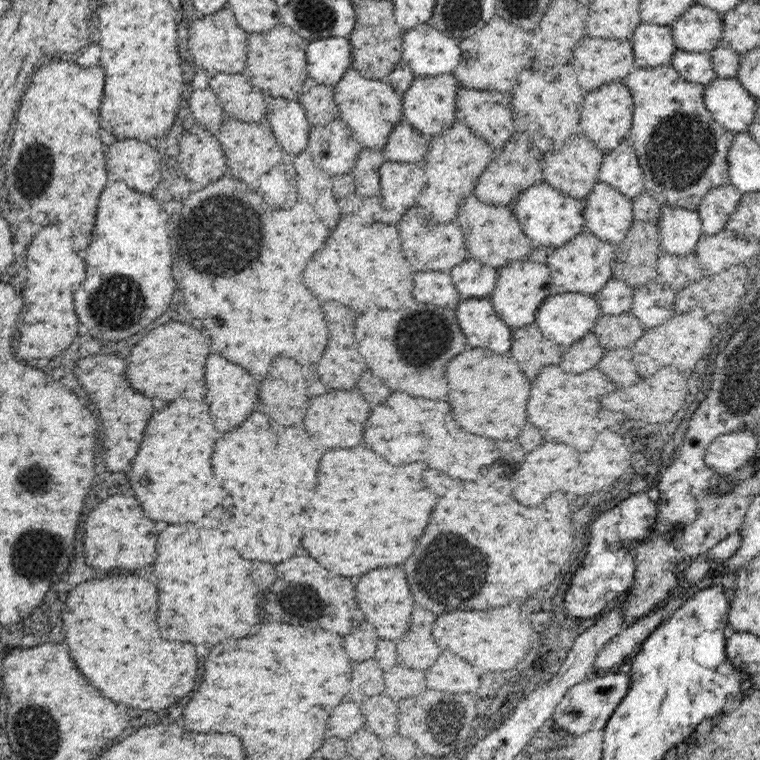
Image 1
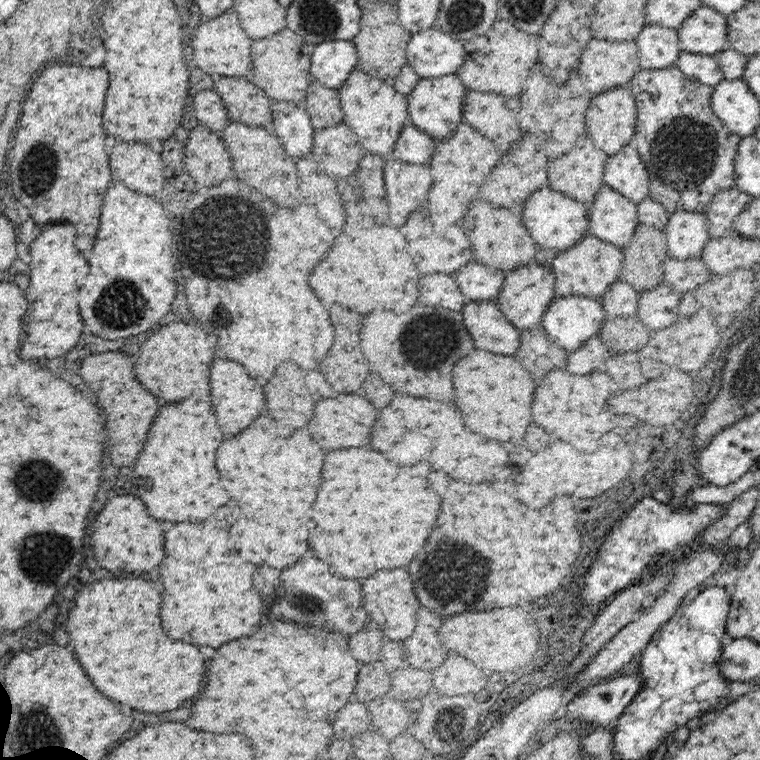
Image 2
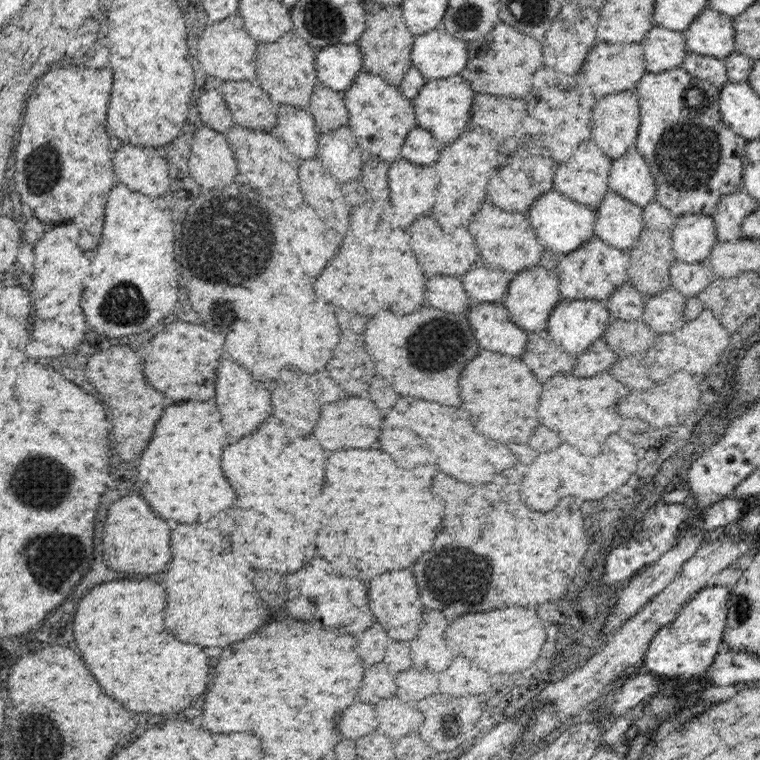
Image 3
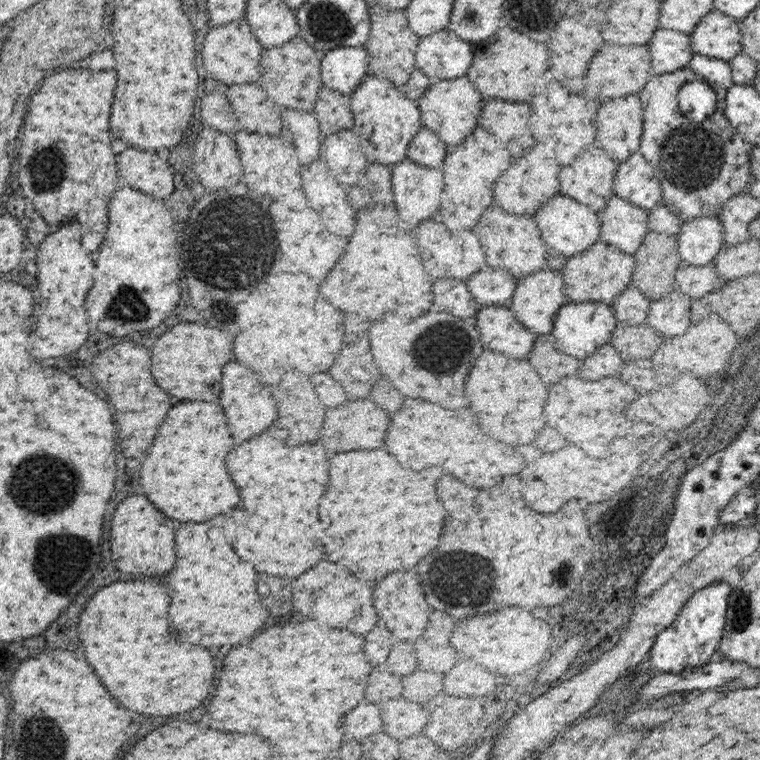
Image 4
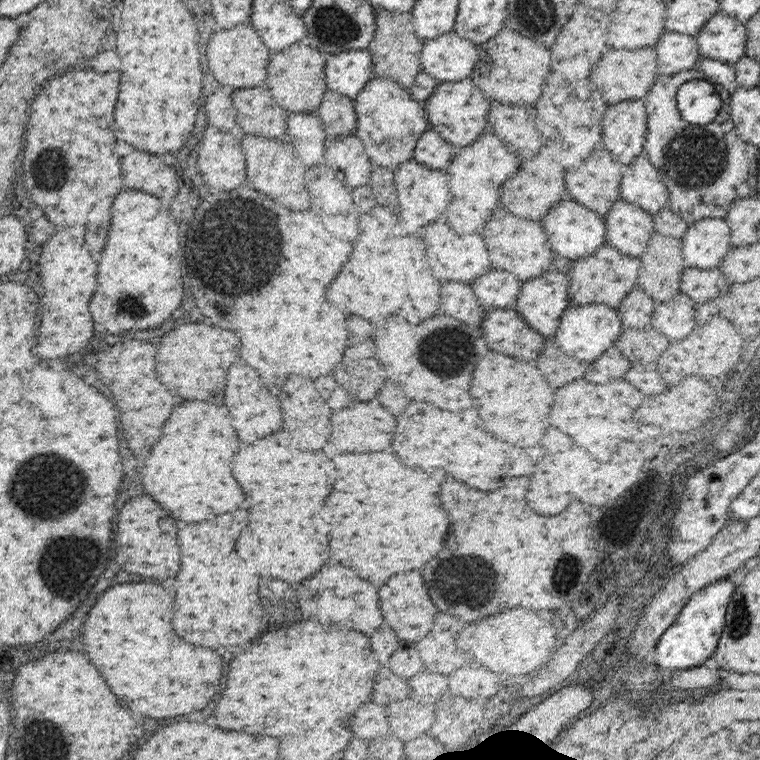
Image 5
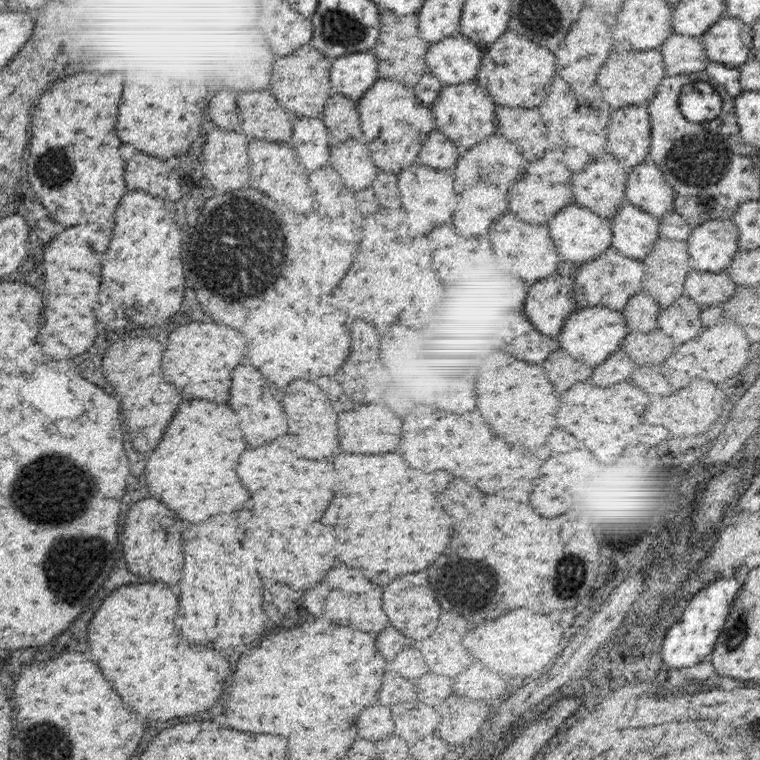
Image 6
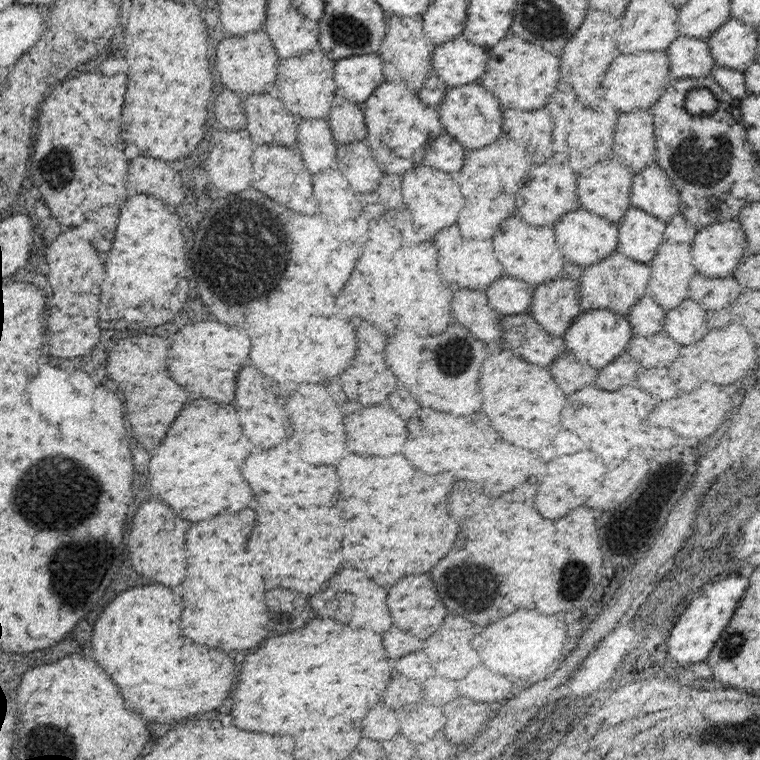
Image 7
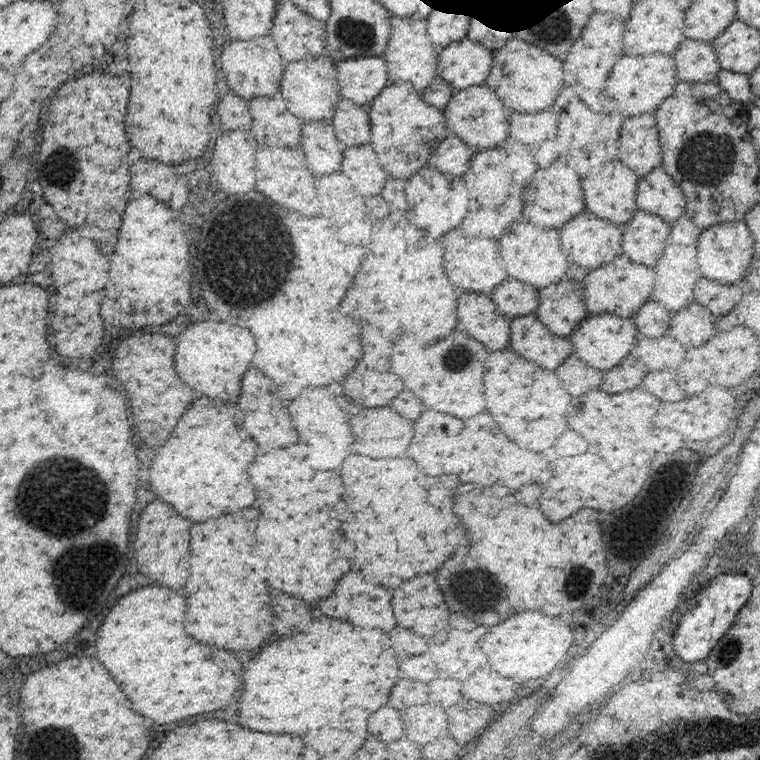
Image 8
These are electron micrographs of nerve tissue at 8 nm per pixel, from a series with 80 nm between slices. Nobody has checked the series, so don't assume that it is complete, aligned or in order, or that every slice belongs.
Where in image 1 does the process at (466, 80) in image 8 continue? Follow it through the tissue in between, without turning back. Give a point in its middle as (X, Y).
(428, 53)

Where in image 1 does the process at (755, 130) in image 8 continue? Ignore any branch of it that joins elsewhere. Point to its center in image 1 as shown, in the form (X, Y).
(731, 104)

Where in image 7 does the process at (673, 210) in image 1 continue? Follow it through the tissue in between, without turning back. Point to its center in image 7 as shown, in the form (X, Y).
(719, 248)

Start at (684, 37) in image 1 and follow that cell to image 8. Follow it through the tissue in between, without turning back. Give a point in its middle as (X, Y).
(740, 48)

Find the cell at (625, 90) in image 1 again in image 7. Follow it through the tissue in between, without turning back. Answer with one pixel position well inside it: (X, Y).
(635, 137)

